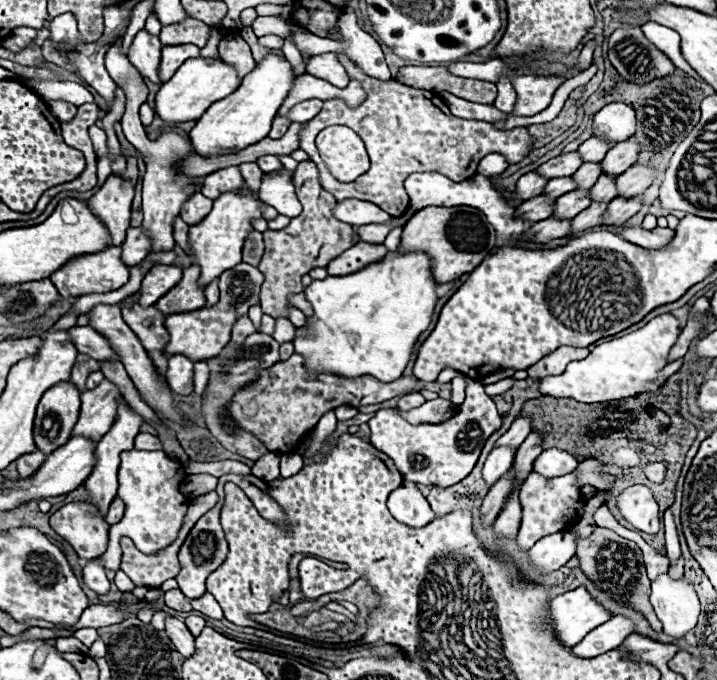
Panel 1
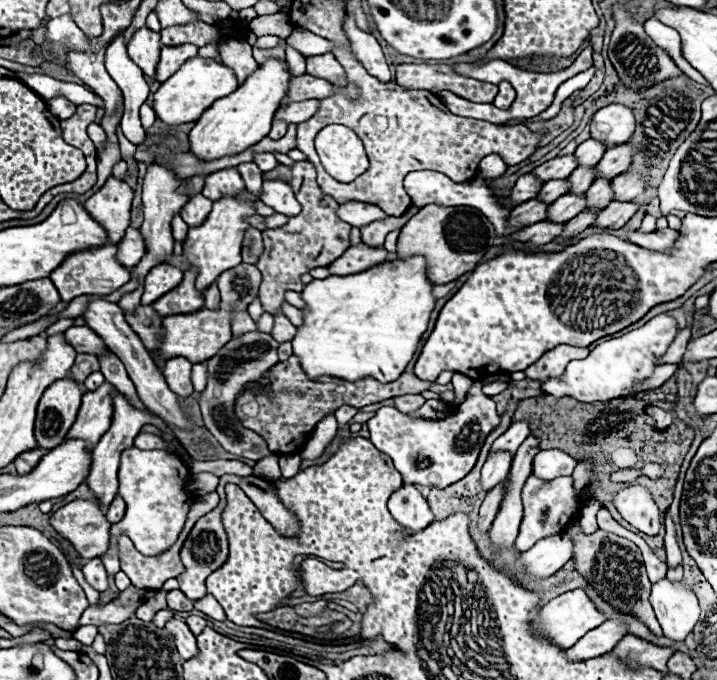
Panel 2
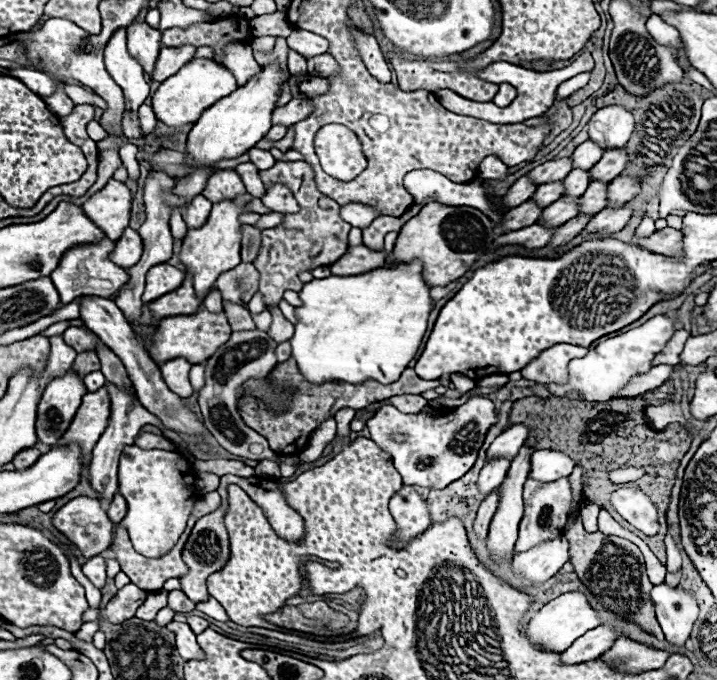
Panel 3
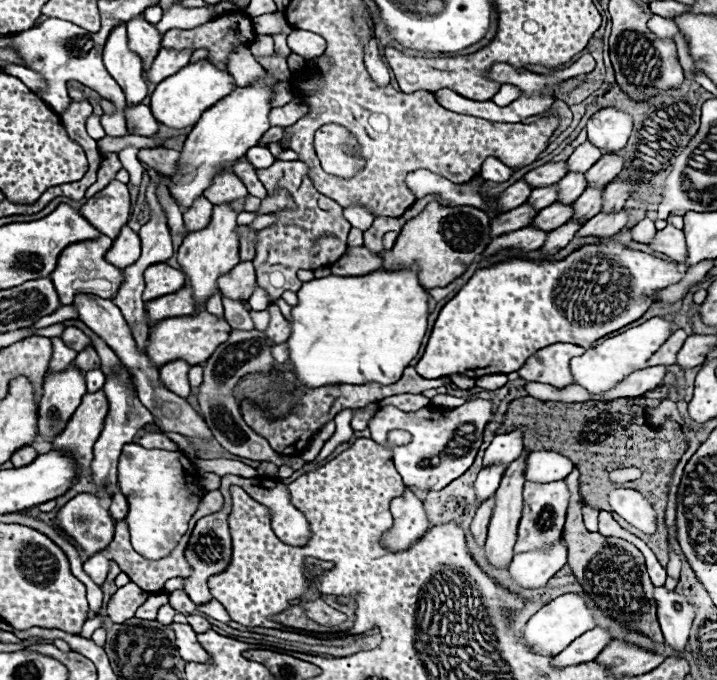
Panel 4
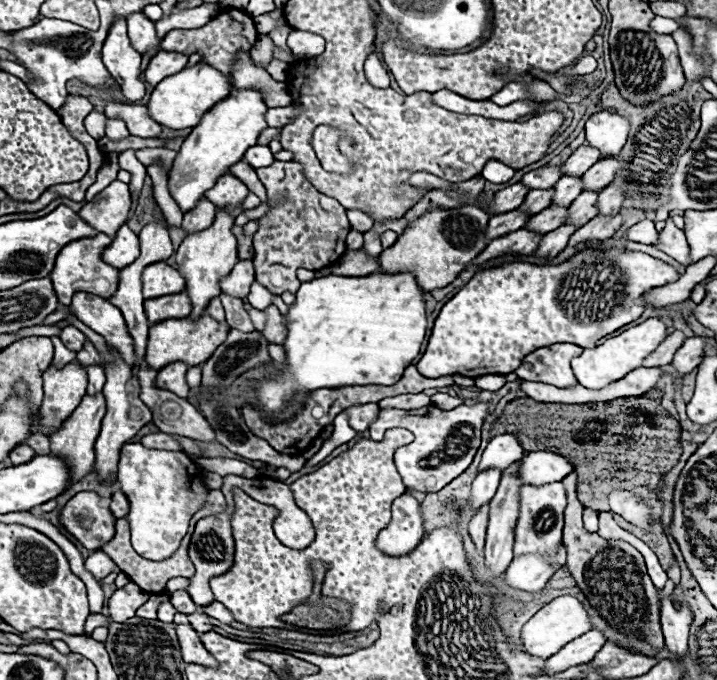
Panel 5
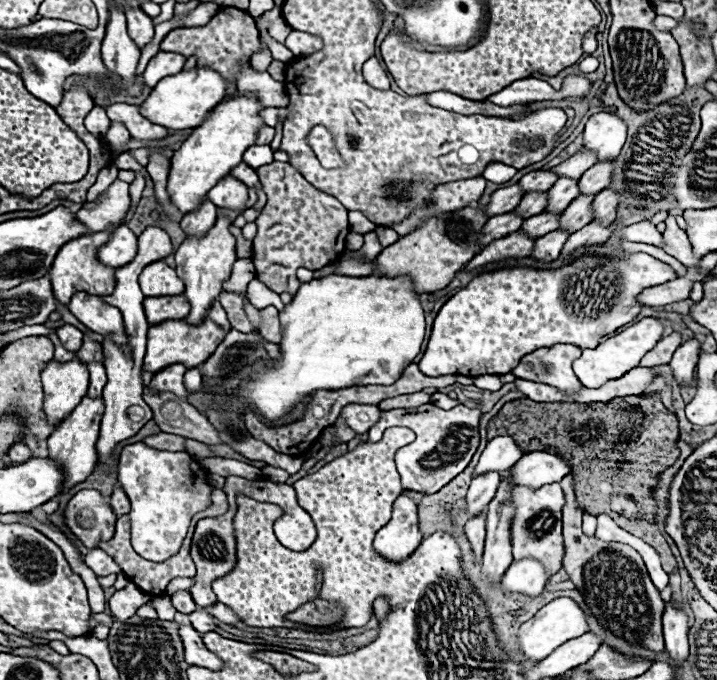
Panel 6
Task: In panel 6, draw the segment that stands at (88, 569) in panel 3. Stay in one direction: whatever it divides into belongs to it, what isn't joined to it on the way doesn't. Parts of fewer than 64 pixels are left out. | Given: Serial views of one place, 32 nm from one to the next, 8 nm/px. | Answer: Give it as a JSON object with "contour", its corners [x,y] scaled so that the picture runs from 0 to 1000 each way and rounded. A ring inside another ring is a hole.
{"contour":[[[142,806],[123,809],[123,815],[117,818],[117,826],[120,826],[123,835],[131,838],[134,847],[151,847],[151,844],[165,844],[167,841],[167,832]]]}

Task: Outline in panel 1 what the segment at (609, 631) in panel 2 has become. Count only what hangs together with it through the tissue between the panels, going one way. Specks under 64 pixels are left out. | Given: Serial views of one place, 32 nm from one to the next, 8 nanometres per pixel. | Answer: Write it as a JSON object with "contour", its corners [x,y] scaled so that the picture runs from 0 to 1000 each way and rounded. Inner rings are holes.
{"contour":[[[856,906],[840,921],[828,924],[823,932],[817,932],[817,938],[812,938],[812,944],[798,953],[798,959],[806,968],[828,968],[862,953],[876,932],[881,932],[881,915],[870,906]]]}

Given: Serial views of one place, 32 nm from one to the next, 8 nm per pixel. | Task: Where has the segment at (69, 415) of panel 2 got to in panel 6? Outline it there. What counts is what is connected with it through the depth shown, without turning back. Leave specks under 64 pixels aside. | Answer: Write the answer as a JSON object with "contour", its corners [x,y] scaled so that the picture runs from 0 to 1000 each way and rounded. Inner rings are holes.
{"contour":[[[106,521],[95,532],[70,529],[59,544],[64,618],[81,626],[120,582],[123,562],[123,538]]]}

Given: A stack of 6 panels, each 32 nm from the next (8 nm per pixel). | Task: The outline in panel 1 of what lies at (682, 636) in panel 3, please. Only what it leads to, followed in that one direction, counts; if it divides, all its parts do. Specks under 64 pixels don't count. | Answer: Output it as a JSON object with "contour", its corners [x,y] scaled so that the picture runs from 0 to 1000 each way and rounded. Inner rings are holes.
{"contour":[[[932,844],[918,847],[909,856],[907,885],[926,921],[926,932],[937,938],[954,938],[974,915],[974,876],[957,850],[937,853]]]}

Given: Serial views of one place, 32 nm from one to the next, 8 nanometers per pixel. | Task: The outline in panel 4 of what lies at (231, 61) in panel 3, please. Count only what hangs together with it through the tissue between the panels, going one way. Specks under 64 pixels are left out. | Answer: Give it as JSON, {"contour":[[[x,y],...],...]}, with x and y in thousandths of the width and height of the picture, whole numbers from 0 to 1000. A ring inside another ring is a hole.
{"contour":[[[332,71],[326,79],[321,79],[318,97],[321,97],[318,103],[326,115],[326,124],[335,129],[363,121],[371,112],[371,103],[351,85],[346,71]]]}

